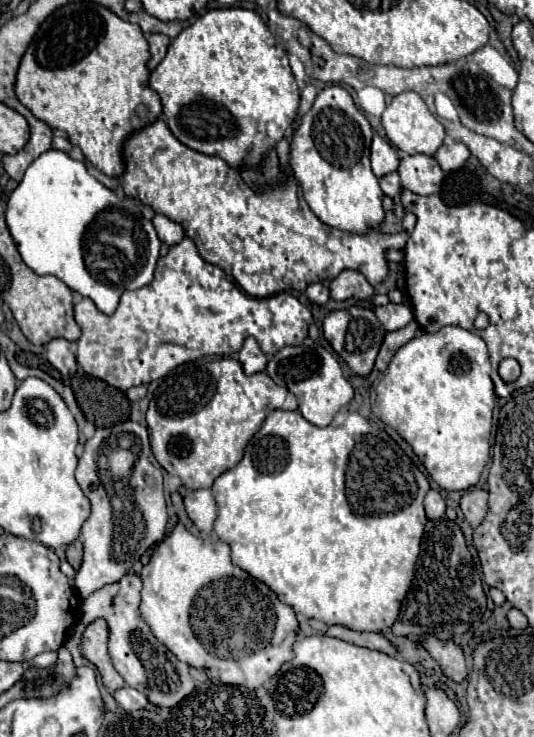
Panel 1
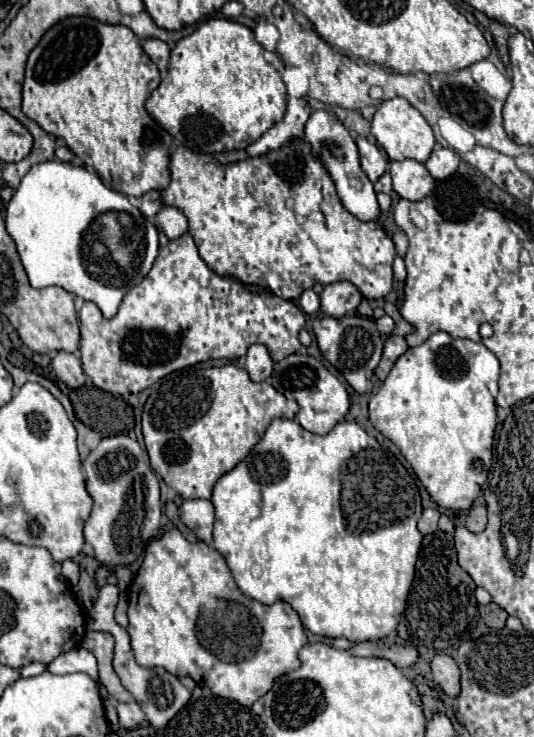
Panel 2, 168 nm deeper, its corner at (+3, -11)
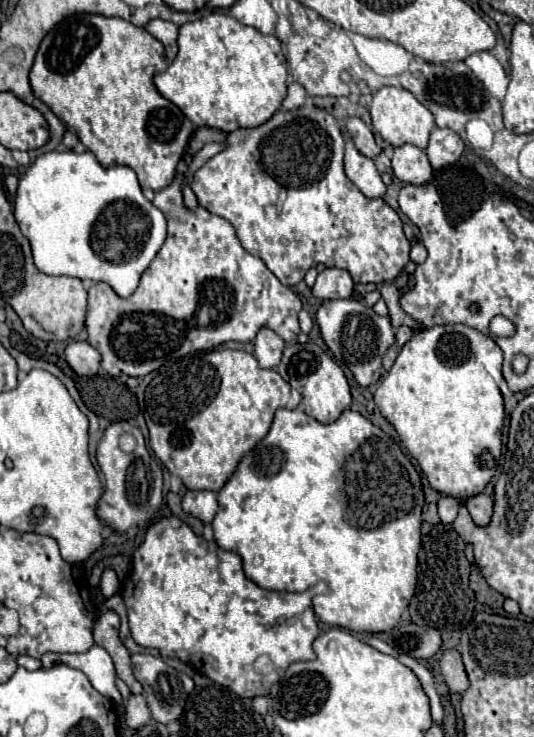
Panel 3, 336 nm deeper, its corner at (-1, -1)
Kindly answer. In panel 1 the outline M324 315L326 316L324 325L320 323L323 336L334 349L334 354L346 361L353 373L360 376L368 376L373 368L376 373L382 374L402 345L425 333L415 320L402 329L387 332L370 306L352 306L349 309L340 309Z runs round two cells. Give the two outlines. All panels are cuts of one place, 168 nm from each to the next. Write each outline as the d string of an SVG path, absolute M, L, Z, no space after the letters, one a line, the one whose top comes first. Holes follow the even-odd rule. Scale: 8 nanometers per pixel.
M352 306L349 309L340 309L324 313L324 325L320 323L323 336L334 349L334 354L346 361L353 373L368 376L375 368L375 359L386 335L386 329L374 314L370 306Z
M412 320L408 325L402 327L402 329L386 332L379 353L375 359L376 373L382 374L383 371L386 371L396 351L398 351L402 345L406 345L408 341L411 341L414 337L420 337L423 333L425 333L424 330L420 328L420 325L418 325L415 320Z

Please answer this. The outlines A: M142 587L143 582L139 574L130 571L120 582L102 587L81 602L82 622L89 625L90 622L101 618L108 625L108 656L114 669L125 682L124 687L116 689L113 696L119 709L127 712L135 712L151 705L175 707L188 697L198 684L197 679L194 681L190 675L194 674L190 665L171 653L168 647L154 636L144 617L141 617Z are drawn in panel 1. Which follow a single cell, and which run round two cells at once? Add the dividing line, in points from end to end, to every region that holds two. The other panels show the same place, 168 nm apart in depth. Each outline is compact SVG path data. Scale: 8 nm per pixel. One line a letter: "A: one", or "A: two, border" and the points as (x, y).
A: two, border (124, 684), (137, 688), (147, 698), (150, 705)

